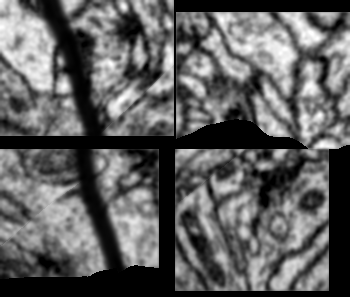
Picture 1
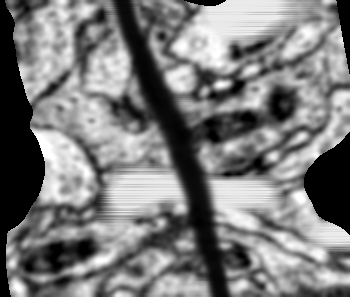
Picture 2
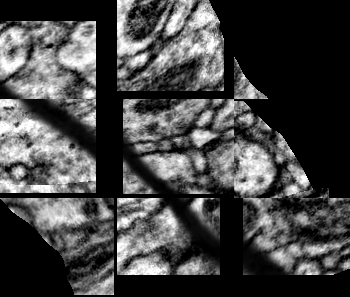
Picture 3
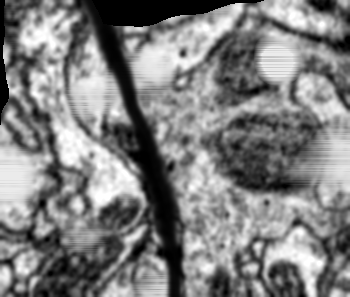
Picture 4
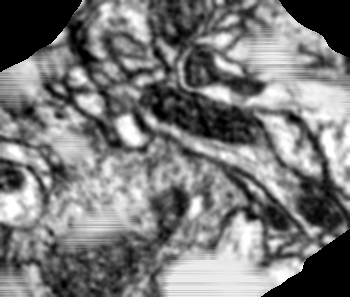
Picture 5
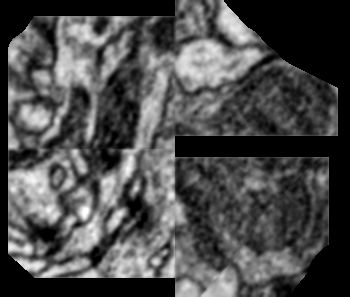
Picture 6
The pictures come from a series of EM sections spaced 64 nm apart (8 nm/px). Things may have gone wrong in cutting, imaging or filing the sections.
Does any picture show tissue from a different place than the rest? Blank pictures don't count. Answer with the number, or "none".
none

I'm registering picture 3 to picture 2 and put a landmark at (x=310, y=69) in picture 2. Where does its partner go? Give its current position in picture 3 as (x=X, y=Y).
(x=202, y=19)

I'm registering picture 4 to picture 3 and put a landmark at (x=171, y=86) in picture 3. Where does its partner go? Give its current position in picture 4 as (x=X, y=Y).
(x=216, y=287)

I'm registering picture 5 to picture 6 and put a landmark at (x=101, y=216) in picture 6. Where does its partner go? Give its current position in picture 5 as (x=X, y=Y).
(x=100, y=96)

